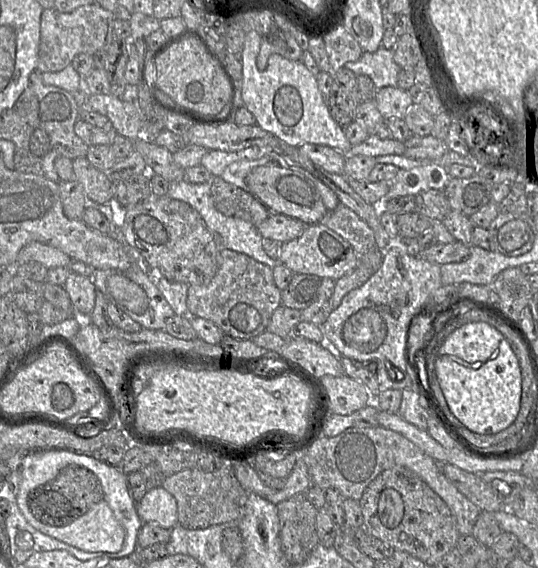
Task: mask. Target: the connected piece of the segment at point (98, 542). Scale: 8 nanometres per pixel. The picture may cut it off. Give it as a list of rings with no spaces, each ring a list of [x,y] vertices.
[[[45,449],[23,454],[17,494],[19,509],[35,529],[77,549],[85,552],[119,552],[125,543],[125,529],[104,500],[104,491],[96,474],[84,466],[67,464],[67,460],[79,459],[79,454],[75,453],[69,449]]]

